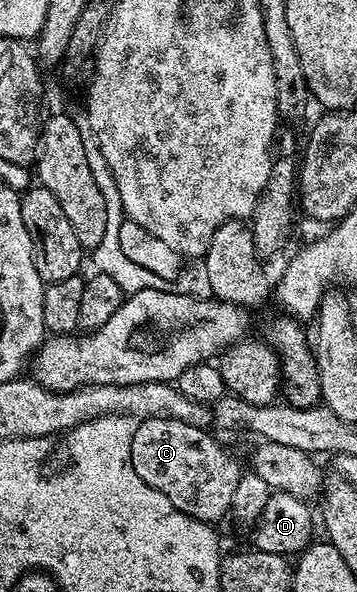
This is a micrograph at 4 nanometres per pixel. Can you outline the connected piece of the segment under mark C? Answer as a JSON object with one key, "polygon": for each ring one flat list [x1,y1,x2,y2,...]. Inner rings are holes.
{"polygon":[[145,418,137,421,134,440,130,440,130,460,134,464,134,472,150,484,150,488,158,488,186,516,196,518,199,522,216,524,220,517,231,511,231,497,238,487,242,466,239,466,210,435,204,426,191,426,182,420,173,418]]}

